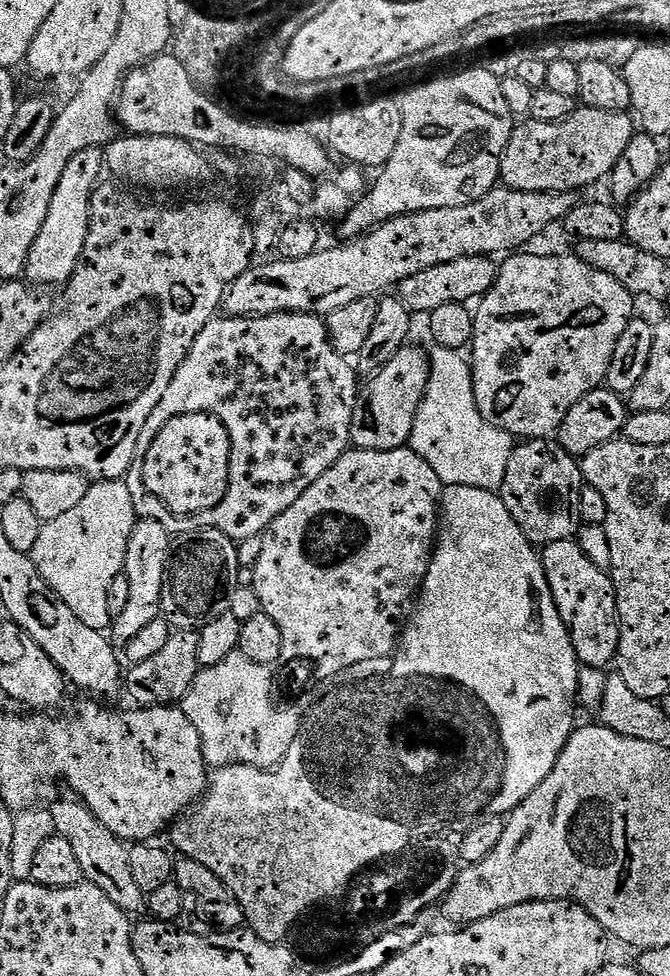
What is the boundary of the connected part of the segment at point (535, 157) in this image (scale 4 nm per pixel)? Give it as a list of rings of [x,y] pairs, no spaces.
[[[583,106],[577,109],[573,116],[568,116],[565,120],[528,118],[513,127],[510,142],[500,159],[500,180],[503,187],[523,192],[575,193],[576,188],[588,188],[591,184],[598,183],[603,176],[604,179],[611,177],[634,135],[631,115],[628,112],[611,112]]]

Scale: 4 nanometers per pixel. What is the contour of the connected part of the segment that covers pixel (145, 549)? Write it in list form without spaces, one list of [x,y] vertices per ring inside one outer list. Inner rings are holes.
[[[137,519],[136,529],[126,550],[123,575],[128,576],[128,601],[124,609],[115,613],[110,629],[110,636],[117,645],[125,646],[136,634],[141,633],[145,626],[161,615],[160,599],[162,598],[162,582],[168,565],[170,551],[170,535],[168,528],[160,520]]]

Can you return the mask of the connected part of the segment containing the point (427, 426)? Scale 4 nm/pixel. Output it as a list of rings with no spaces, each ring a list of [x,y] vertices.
[[[455,348],[433,349],[428,361],[428,385],[414,418],[410,447],[430,462],[430,470],[438,474],[441,485],[478,486],[478,490],[499,493],[506,466],[510,466],[514,437],[482,418],[474,396],[469,357]]]

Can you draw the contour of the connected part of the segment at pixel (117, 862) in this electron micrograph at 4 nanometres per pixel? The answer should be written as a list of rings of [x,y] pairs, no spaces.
[[[71,799],[56,800],[50,804],[55,835],[66,838],[66,842],[70,842],[74,855],[78,857],[78,866],[82,866],[82,874],[87,883],[98,886],[98,890],[102,890],[110,898],[110,902],[114,902],[114,906],[118,906],[123,912],[135,914],[140,907],[141,909],[145,907],[146,894],[139,888],[137,882],[134,882],[133,871],[130,870],[130,858],[128,857],[129,849],[126,847],[125,841],[117,838],[110,830],[106,830],[106,826],[102,826],[100,819],[84,805],[83,800]]]

